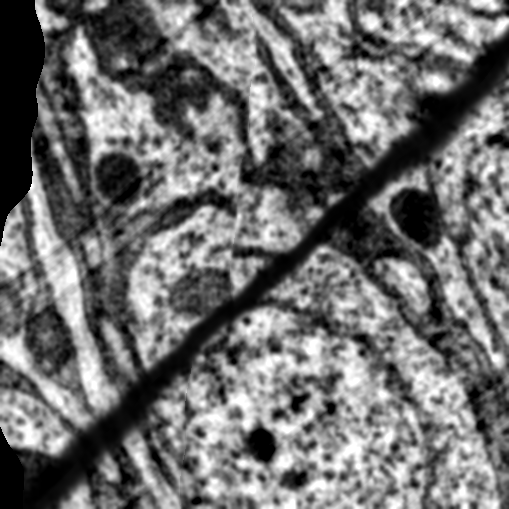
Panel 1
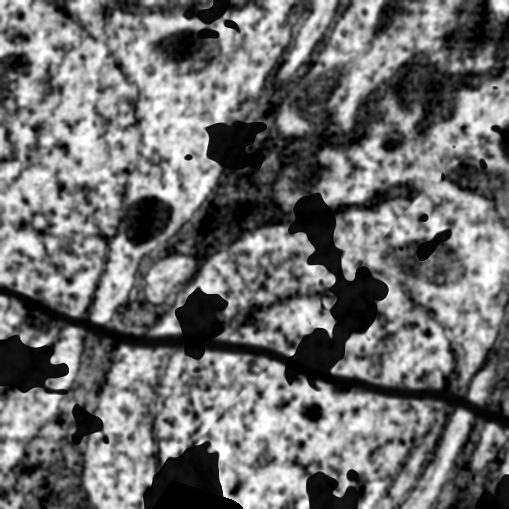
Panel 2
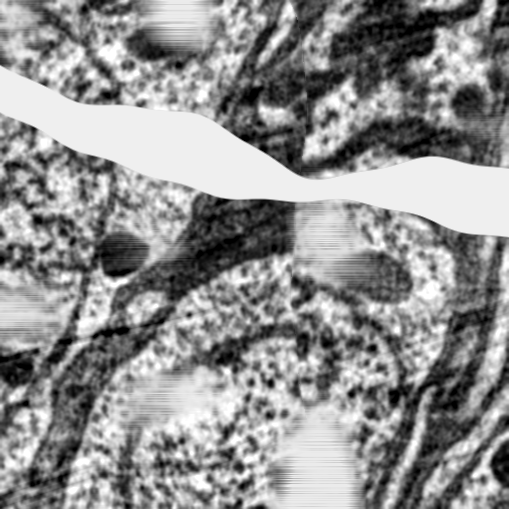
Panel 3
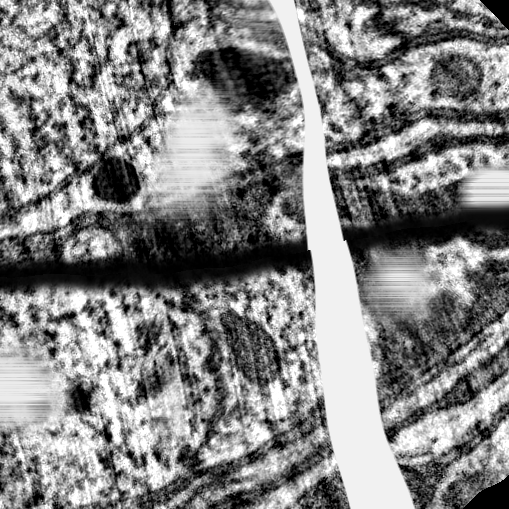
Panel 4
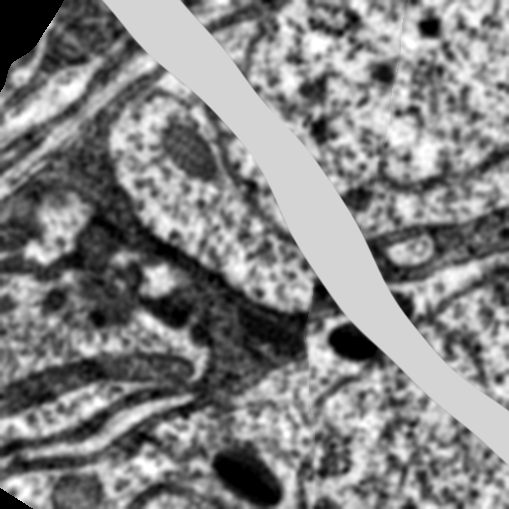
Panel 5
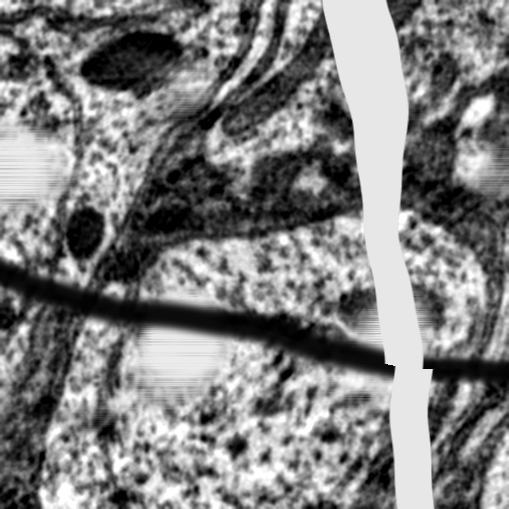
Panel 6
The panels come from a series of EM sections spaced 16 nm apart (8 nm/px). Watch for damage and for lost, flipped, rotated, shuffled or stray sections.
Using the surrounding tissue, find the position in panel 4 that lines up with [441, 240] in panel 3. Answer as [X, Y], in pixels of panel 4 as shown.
[379, 356]

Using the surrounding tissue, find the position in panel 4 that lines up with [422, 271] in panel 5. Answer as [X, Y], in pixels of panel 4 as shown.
[79, 223]

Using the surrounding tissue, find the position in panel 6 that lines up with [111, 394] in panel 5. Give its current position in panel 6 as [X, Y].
[285, 48]

